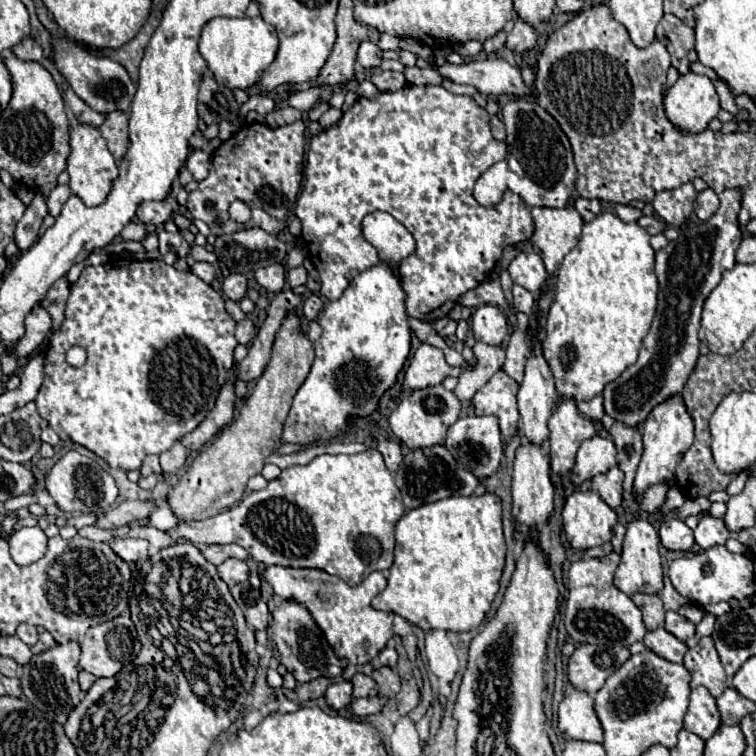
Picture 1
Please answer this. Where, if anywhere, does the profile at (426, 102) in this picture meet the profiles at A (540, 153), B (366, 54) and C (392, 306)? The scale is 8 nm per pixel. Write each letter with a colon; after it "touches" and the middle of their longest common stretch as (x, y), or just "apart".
A: touches (502, 194)
B: apart
C: touches (379, 256)

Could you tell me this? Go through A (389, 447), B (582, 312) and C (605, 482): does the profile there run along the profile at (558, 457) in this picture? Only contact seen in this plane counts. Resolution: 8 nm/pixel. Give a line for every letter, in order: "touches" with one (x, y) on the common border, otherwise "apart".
A: apart
B: touches (572, 397)
C: apart

